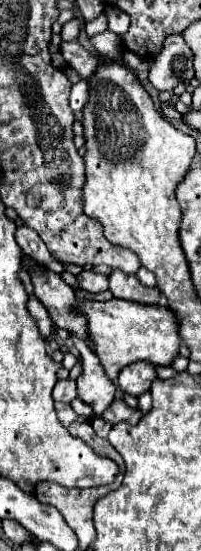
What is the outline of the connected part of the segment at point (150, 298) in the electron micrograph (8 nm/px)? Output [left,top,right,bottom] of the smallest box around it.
[109,269,161,305]

